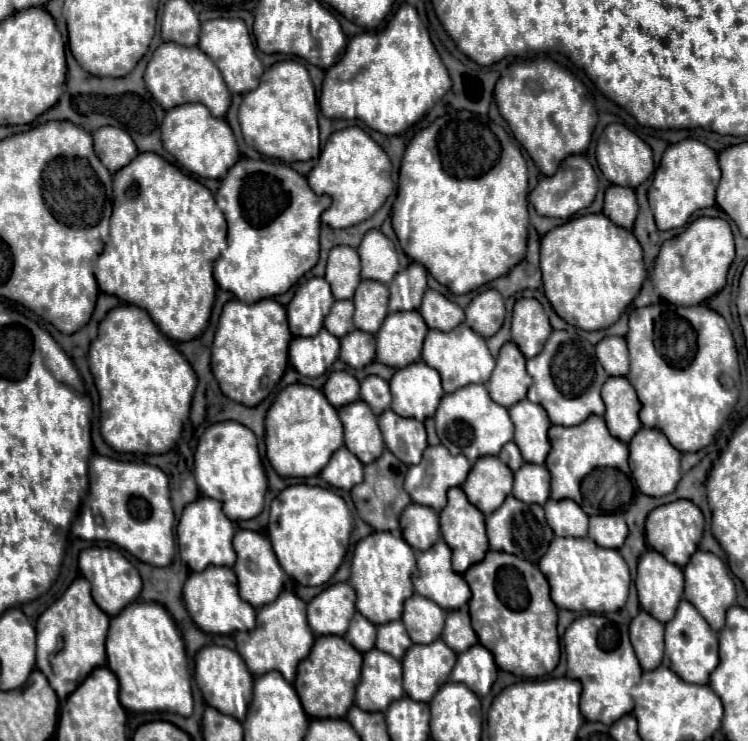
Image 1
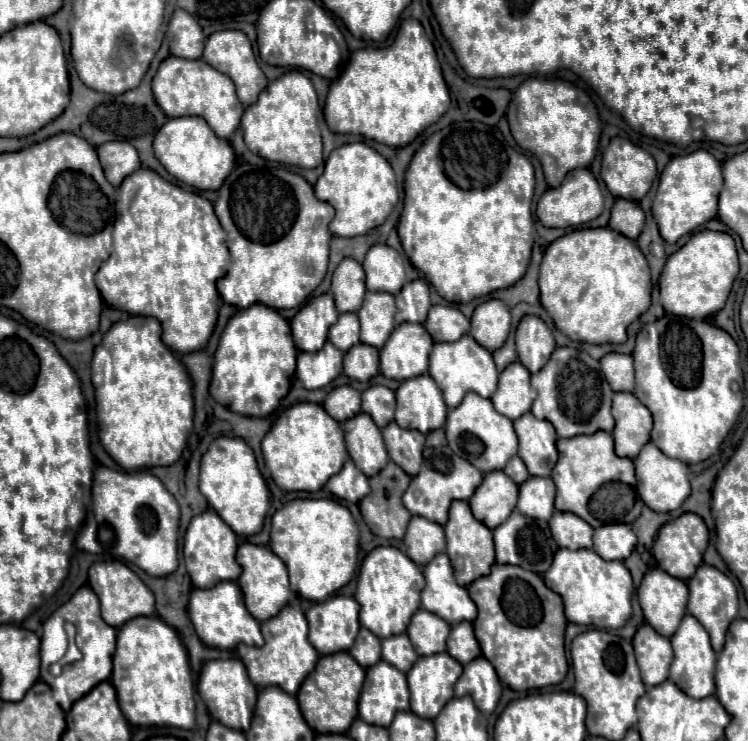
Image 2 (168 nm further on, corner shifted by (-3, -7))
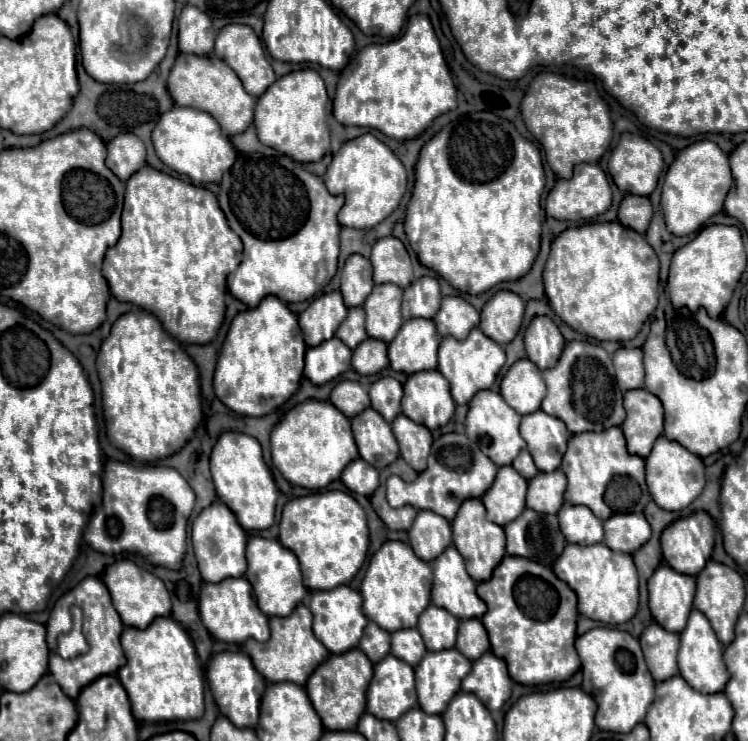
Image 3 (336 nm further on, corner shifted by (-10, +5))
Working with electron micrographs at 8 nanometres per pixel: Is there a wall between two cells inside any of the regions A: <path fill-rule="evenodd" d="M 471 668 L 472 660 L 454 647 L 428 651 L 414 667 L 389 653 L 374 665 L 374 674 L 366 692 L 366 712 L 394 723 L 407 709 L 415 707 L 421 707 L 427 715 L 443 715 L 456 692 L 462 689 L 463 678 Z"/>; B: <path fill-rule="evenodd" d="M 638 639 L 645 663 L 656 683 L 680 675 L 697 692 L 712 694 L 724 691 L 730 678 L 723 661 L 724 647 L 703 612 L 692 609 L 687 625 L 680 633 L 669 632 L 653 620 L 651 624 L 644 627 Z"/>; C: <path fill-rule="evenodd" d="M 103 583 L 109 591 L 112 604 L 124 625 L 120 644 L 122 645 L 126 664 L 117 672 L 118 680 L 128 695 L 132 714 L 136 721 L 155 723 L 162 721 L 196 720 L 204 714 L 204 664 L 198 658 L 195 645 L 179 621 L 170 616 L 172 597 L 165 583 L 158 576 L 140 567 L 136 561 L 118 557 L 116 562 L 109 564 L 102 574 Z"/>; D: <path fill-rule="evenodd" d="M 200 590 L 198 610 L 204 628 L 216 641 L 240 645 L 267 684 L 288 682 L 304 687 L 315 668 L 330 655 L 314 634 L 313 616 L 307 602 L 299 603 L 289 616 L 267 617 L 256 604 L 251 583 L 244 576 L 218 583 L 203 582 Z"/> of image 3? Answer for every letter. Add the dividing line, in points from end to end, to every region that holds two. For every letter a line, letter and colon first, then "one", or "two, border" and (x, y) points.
A: two, border (414, 667), (414, 685), (418, 706)
B: two, border (679, 633), (677, 652), (678, 674)
C: two, border (169, 615), (158, 615), (145, 627), (124, 627)
D: two, border (268, 617), (269, 637), (265, 641), (248, 638), (240, 645)

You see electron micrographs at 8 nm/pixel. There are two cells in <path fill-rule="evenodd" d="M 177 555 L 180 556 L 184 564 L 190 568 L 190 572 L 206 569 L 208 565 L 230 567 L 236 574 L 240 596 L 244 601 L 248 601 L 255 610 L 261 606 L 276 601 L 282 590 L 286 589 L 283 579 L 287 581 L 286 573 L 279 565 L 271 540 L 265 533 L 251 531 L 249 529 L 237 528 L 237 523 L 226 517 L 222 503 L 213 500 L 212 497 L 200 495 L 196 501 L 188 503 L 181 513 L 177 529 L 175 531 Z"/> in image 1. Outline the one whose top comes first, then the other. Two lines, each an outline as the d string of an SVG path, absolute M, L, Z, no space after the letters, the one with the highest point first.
M200 495L196 501L188 503L181 513L175 531L177 555L190 568L190 572L206 569L208 565L232 568L236 561L232 544L236 530L237 523L226 517L221 501Z
M237 528L232 544L236 553L236 561L232 569L237 577L240 596L244 598L244 601L248 601L255 610L269 602L276 601L277 596L280 596L282 590L286 589L283 579L287 581L287 576L277 561L268 536L262 532Z

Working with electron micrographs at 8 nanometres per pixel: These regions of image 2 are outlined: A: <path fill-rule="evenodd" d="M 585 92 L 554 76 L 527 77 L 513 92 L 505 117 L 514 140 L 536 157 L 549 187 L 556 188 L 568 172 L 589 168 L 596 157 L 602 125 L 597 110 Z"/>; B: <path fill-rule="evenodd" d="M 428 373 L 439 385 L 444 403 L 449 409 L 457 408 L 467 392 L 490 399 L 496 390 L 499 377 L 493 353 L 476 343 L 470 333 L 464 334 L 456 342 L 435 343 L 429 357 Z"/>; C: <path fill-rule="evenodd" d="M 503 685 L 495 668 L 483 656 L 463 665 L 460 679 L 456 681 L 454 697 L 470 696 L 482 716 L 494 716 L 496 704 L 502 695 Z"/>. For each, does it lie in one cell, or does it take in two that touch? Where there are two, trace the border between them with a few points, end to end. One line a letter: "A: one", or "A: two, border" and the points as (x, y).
A: one
B: one
C: one

